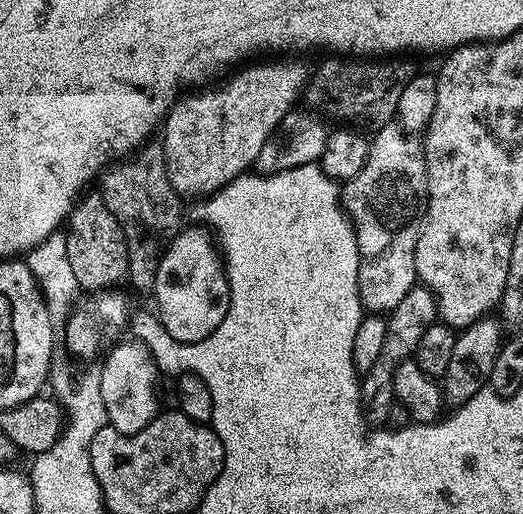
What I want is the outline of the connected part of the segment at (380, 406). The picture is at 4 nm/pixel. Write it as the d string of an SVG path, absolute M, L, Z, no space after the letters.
M414 286L395 306L393 311L388 313L385 325L387 335L383 342L383 350L379 350L379 358L371 370L367 370L360 377L361 386L361 414L365 417L366 425L381 426L386 423L391 414L391 406L395 402L393 394L393 369L401 360L408 360L412 357L415 349L419 346L419 337L427 326L431 326L438 319L437 302L433 293L424 286Z

